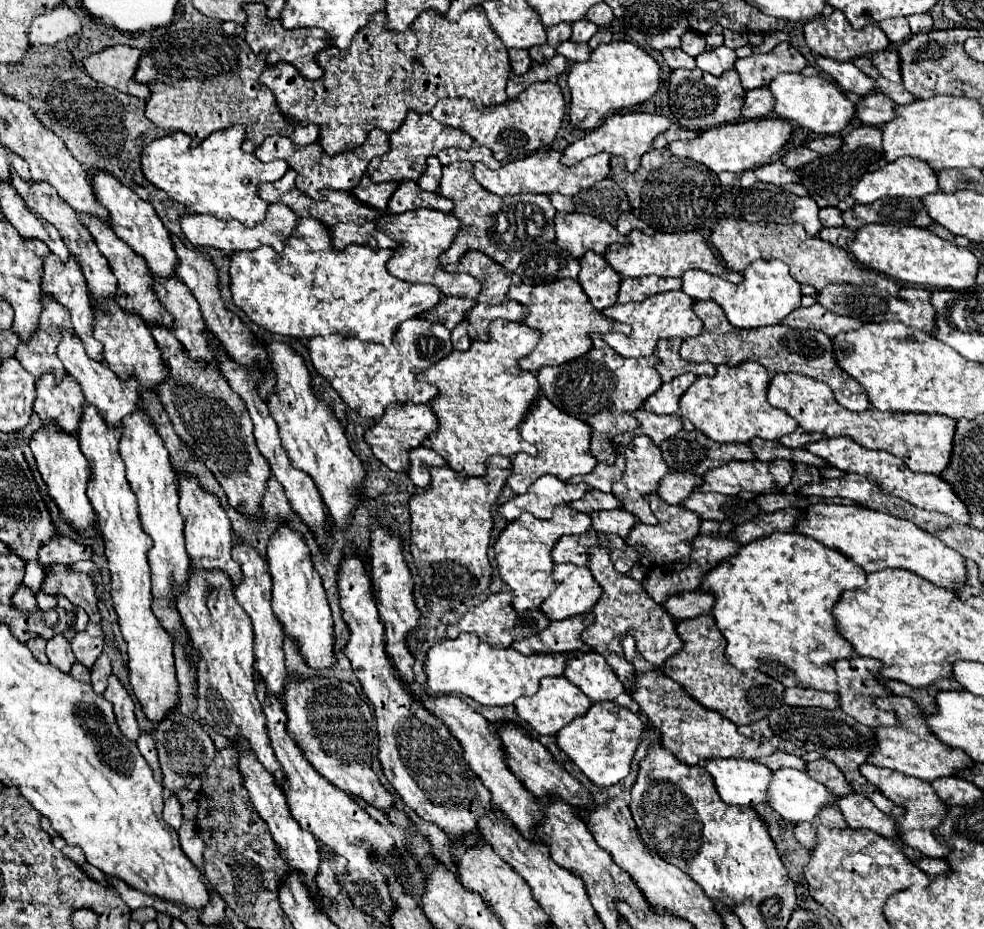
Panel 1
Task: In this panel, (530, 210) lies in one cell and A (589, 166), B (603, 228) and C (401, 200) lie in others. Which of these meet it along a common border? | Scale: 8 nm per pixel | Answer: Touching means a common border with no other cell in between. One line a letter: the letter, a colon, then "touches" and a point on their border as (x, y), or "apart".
A: touches (501, 195)
B: touches (553, 226)
C: touches (447, 198)

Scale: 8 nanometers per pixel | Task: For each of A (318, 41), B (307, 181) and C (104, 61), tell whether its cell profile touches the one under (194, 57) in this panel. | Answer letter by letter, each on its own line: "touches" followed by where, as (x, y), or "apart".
A: touches (253, 51)
B: touches (286, 137)
C: touches (141, 82)

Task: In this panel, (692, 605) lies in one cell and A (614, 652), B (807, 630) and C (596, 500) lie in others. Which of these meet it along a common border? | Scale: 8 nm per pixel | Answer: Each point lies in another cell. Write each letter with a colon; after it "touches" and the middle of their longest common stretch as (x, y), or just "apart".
A: touches (668, 613)
B: touches (711, 594)
C: apart

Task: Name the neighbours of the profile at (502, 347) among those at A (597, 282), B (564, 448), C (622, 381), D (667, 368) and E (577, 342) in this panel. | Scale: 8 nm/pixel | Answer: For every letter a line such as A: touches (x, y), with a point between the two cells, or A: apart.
A: apart
B: touches (523, 437)
C: touches (538, 383)
D: apart
E: touches (531, 351)

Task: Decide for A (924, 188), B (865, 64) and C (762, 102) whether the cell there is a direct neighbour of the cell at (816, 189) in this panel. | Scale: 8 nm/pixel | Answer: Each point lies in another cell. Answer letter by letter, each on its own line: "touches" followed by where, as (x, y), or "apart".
A: touches (859, 179)
B: apart
C: apart

